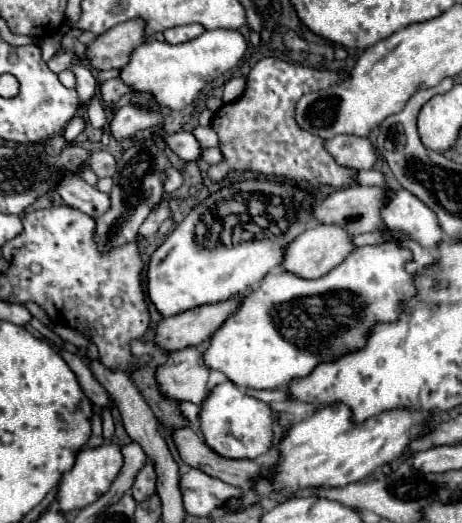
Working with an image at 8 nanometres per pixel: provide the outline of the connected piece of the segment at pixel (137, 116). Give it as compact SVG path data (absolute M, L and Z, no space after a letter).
M123 106L113 112L111 122L107 124L107 132L117 140L123 142L131 138L137 130L143 128L155 128L161 124L161 116L153 114L151 110L145 108L135 108L135 106Z

